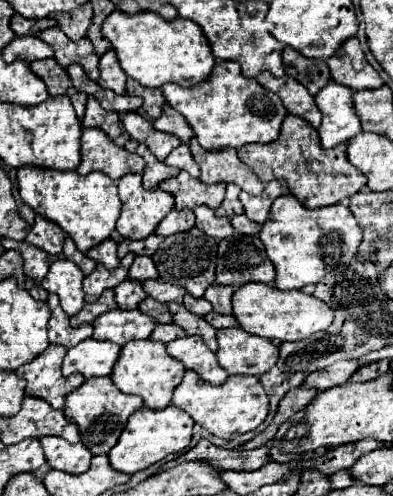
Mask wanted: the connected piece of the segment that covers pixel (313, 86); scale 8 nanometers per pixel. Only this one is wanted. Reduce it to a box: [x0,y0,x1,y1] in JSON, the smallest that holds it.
[283,47,331,95]

